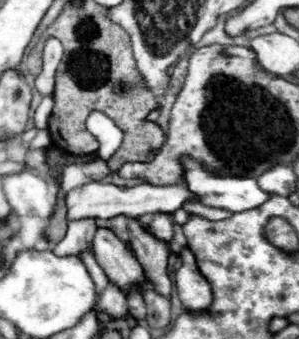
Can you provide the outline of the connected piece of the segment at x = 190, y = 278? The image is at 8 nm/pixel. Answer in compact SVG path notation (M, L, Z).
M185 247L179 253L181 267L175 271L175 287L187 311L205 311L211 305L211 287L199 273L193 253Z

